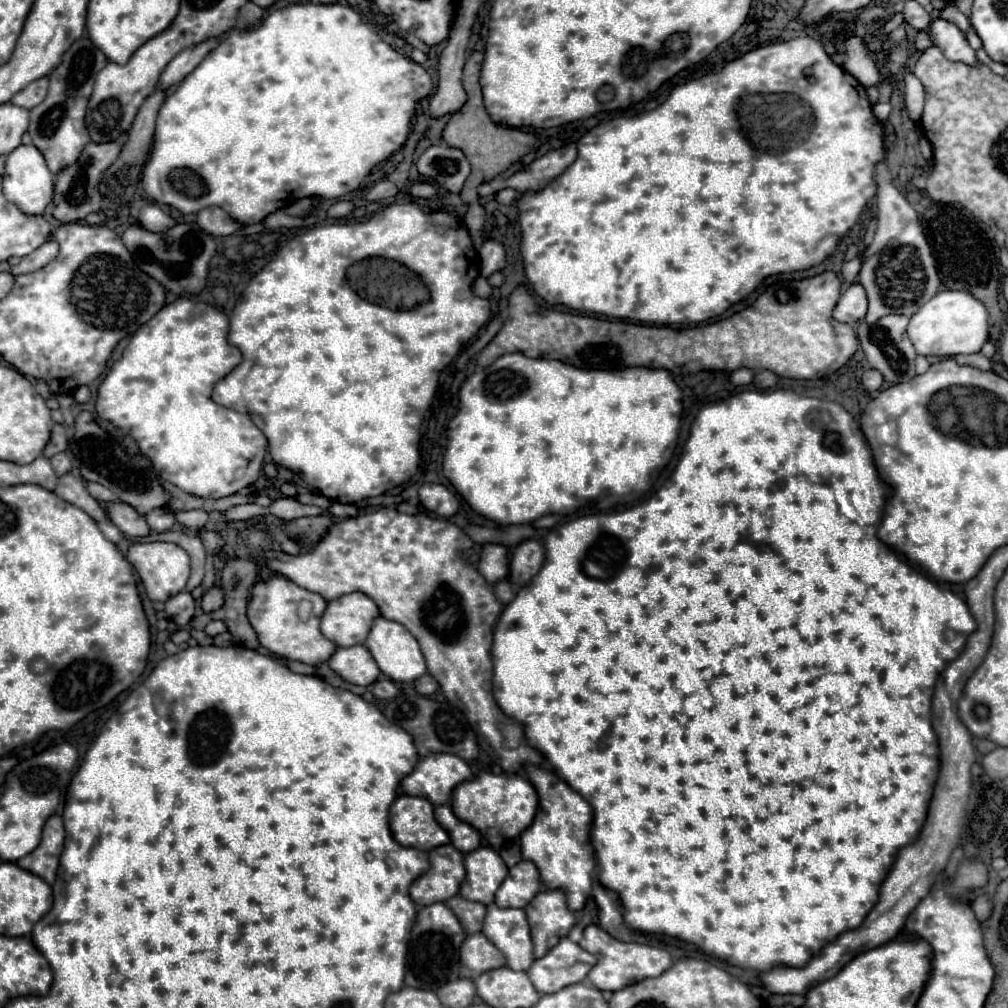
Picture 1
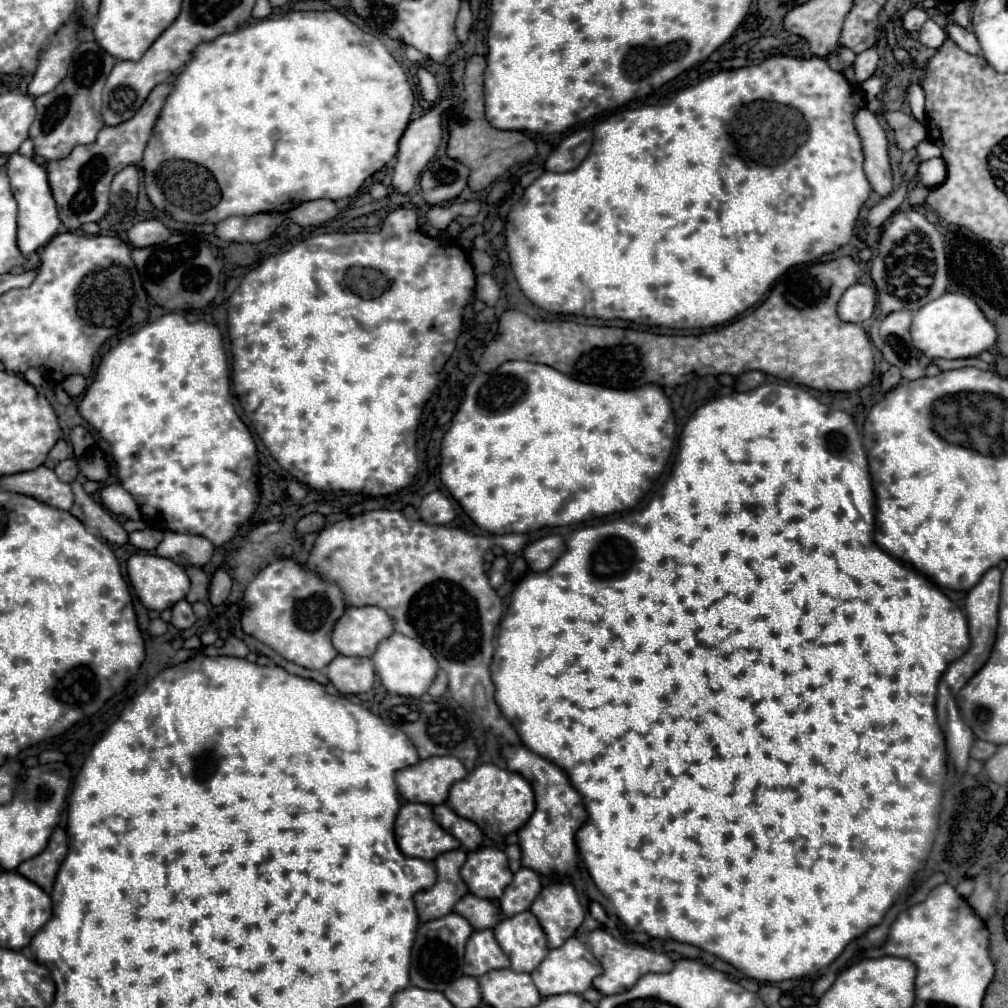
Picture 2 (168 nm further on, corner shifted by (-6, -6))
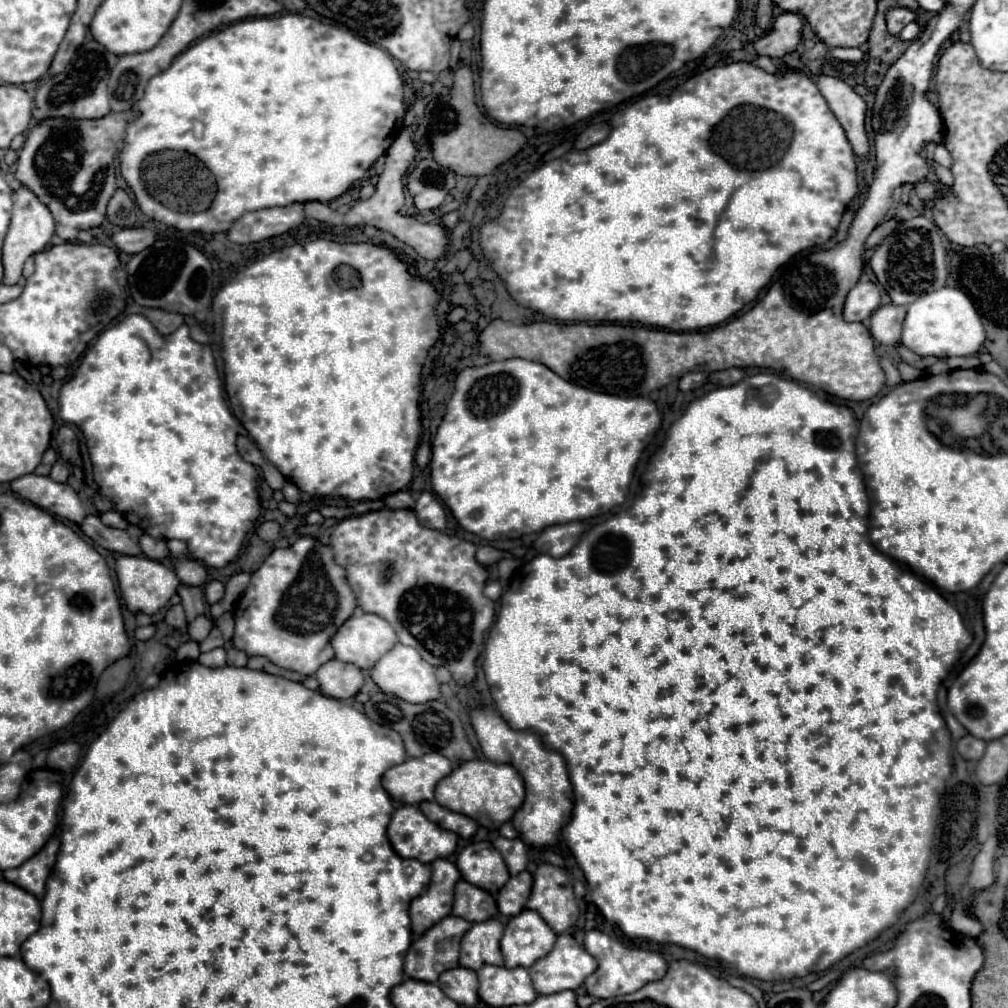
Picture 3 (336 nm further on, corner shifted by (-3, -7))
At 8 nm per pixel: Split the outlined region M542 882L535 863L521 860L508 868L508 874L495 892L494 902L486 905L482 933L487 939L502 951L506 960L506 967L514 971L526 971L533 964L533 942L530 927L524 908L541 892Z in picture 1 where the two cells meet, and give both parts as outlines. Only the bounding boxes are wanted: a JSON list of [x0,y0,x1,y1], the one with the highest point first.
[[494,860,542,909],[483,902,533,971]]

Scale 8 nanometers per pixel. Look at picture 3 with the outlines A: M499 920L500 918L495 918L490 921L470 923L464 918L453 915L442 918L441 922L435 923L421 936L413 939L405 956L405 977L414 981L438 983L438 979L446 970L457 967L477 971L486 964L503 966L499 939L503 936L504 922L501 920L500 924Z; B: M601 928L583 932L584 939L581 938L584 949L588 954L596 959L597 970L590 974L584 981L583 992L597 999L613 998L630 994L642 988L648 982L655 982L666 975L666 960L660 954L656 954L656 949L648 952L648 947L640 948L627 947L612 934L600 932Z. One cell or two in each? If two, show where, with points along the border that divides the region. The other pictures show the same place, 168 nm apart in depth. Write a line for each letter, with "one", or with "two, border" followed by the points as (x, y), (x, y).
A: two, border (471, 923), (460, 940), (459, 966)
B: one

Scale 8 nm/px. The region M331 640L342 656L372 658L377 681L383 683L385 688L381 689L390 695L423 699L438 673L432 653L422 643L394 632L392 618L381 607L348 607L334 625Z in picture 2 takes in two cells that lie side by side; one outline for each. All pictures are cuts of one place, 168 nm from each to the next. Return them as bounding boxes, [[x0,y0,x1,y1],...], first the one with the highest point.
[[331,607,393,658],[372,632,438,699]]

